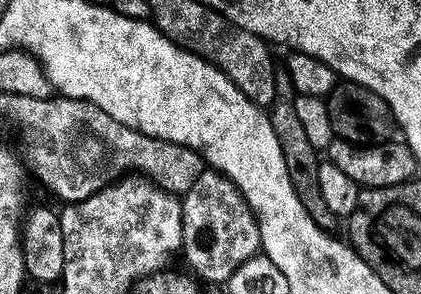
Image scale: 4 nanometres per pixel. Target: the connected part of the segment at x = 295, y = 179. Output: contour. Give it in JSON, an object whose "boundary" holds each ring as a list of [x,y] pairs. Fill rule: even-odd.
{"boundary":[[[278,72],[277,100],[268,110],[269,122],[279,139],[279,147],[283,151],[283,159],[287,163],[287,175],[291,175],[291,187],[295,191],[295,195],[299,195],[299,203],[303,203],[303,207],[307,207],[307,215],[311,215],[311,219],[315,219],[315,223],[320,229],[333,231],[336,230],[336,225],[339,225],[339,218],[333,214],[331,207],[327,207],[327,203],[319,191],[319,167],[321,166],[319,151],[313,146],[311,139],[307,139],[307,131],[303,131],[303,123],[299,123],[299,115],[295,115],[295,107],[292,102],[294,96],[295,90],[288,72]]]}

